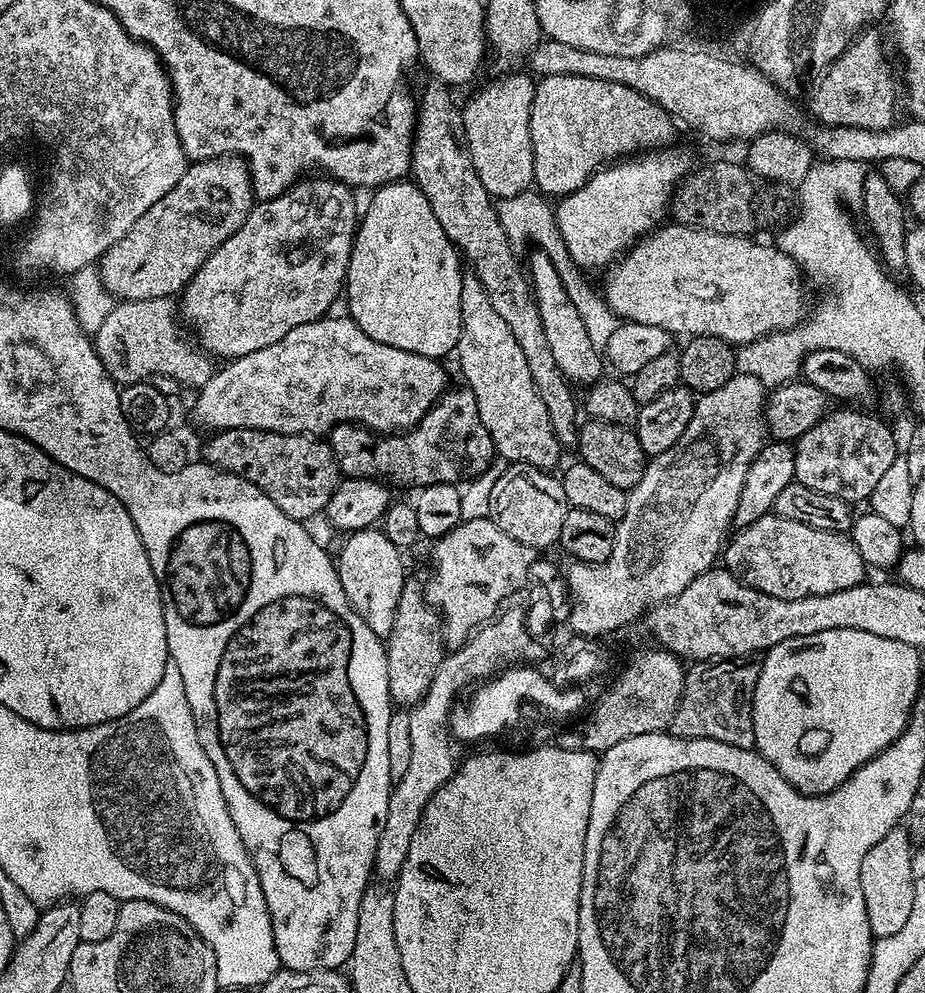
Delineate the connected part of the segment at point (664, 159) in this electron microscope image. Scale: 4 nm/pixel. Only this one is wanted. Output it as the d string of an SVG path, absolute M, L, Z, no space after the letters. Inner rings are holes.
M665 146L649 150L639 158L624 158L611 166L605 166L593 174L578 190L563 197L555 205L556 225L562 234L563 251L570 254L570 258L580 269L607 269L625 255L641 236L648 235L665 223L670 212L674 189L694 168L691 154L676 147Z

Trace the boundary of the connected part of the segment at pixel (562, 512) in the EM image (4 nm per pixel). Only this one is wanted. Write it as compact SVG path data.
M509 463L508 469L497 478L488 492L487 519L506 530L514 542L537 550L556 548L560 543L562 522L570 507L566 490L562 490L559 479L551 471L535 468L529 464Z

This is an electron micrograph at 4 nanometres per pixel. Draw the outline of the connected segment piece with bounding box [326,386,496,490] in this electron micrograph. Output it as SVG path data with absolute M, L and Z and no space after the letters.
M466 386L459 387L445 391L439 402L407 432L381 434L372 432L361 424L339 424L331 428L326 434L326 443L332 448L334 458L340 467L341 477L349 480L354 478L378 480L392 486L405 484L406 487L412 488L411 490L419 490L435 484L459 485L463 476L472 480L475 476L482 475L491 466L492 460L494 461L496 447L490 438L490 430L482 426L482 418L478 414L474 394Z

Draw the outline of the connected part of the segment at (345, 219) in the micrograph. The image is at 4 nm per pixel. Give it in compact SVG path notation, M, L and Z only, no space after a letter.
M301 178L278 198L253 203L246 222L215 248L190 278L178 296L178 312L183 323L196 331L195 343L209 356L227 362L254 350L274 346L294 326L322 320L333 311L332 303L341 299L348 278L352 241L358 227L357 193L341 180Z

